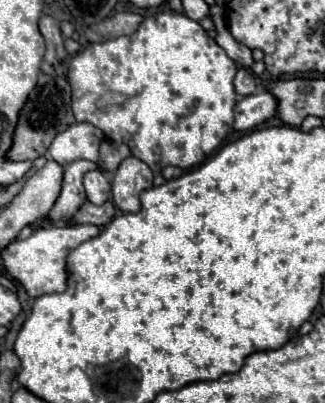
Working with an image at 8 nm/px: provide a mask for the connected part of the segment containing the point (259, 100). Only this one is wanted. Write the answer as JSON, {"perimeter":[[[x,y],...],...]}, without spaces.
{"perimeter":[[[269,90],[251,94],[251,96],[243,96],[235,104],[235,130],[247,132],[247,130],[257,128],[259,124],[275,116],[277,104],[279,104],[277,98]]]}

